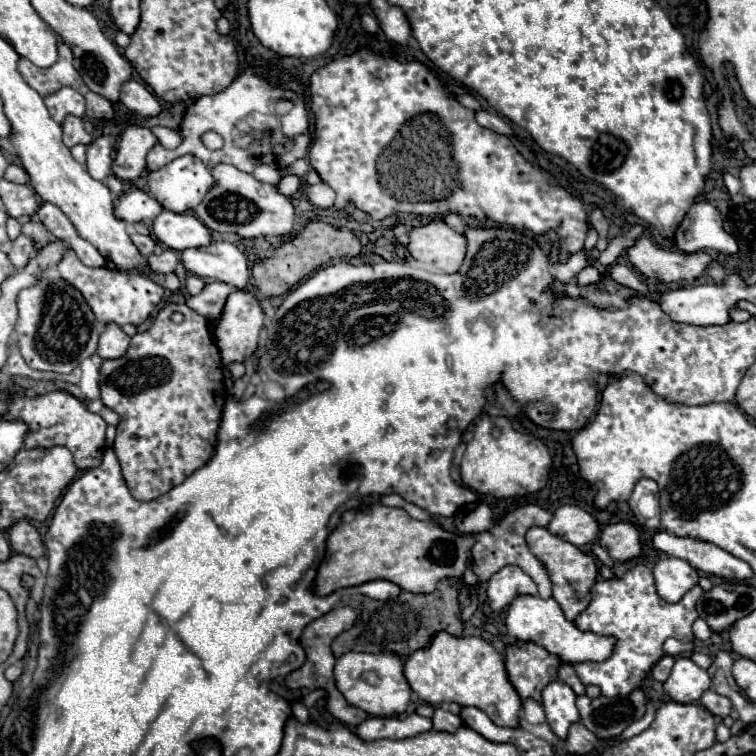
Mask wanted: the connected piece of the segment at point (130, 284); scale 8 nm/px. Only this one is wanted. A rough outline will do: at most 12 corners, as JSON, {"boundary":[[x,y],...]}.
{"boundary":[[57,264],[99,324],[143,324],[165,290],[141,274]]}

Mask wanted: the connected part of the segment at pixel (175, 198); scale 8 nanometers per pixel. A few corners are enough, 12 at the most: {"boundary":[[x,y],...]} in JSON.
{"boundary":[[197,156],[175,158],[147,184],[163,208],[193,210],[213,186]]}

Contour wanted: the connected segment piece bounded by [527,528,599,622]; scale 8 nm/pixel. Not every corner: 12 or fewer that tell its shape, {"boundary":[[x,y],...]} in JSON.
{"boundary":[[547,528],[527,544],[571,622],[591,602],[597,562]]}

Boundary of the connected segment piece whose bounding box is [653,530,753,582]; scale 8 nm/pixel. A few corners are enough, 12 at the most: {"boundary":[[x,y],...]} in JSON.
{"boundary":[[667,530],[653,534],[653,548],[687,560],[695,570],[727,580],[747,580],[747,562]]}

